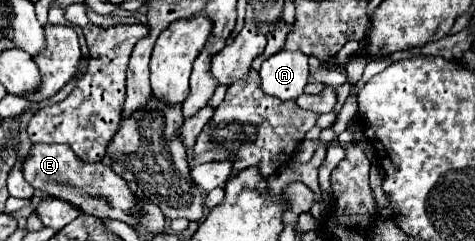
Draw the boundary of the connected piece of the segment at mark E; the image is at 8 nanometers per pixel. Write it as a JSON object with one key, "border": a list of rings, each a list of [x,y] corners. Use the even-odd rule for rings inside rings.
{"border":[[[34,144],[23,161],[23,175],[35,190],[69,201],[71,205],[79,207],[83,213],[89,213],[93,217],[119,219],[129,225],[137,225],[137,219],[129,213],[129,209],[135,205],[135,195],[129,191],[127,181],[115,175],[107,165],[99,161],[83,163],[67,144]],[[95,201],[101,201],[101,205],[95,205]]]}

